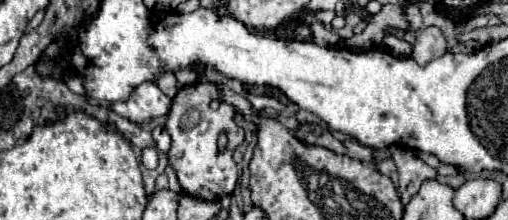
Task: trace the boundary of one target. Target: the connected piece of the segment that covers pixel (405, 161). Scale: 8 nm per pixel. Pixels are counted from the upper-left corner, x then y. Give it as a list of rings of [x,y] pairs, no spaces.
[[[392,146],[392,160],[398,166],[398,182],[400,182],[400,198],[402,204],[408,204],[408,200],[418,192],[420,184],[424,180],[436,178],[436,170],[414,156],[410,148]]]

